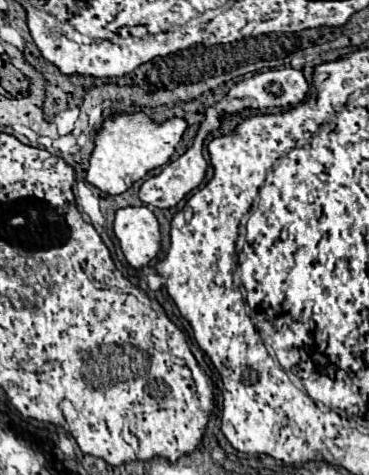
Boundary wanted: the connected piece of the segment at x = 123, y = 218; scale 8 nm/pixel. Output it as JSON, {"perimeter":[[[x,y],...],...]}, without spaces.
{"perimeter":[[[147,206],[117,210],[113,230],[125,260],[135,270],[145,268],[161,252],[159,224]]]}

